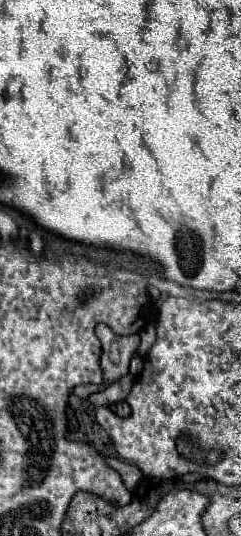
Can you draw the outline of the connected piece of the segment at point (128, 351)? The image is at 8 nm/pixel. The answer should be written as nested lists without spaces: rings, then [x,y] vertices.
[[[100,324],[96,328],[96,334],[102,342],[102,370],[104,370],[104,384],[110,386],[116,380],[120,380],[124,374],[128,374],[128,364],[132,354],[136,352],[140,344],[140,336],[116,336],[106,324]]]

